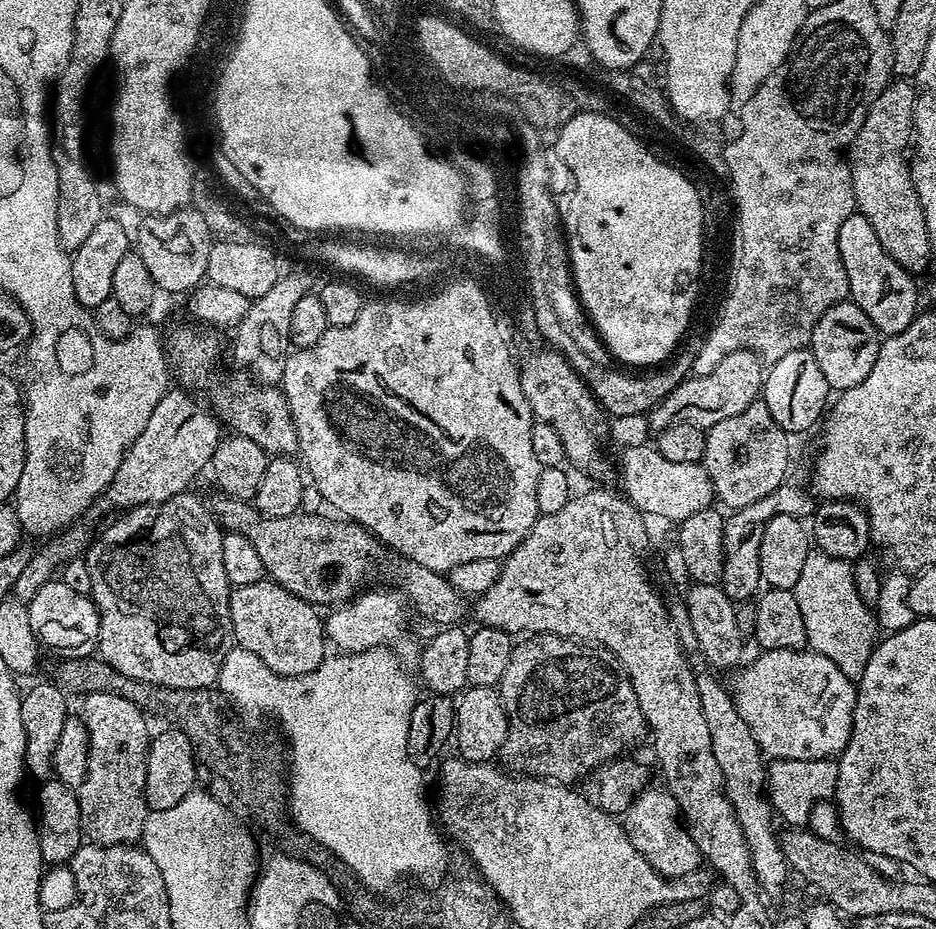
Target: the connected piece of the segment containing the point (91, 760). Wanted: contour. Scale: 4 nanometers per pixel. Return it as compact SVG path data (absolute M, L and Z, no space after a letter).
M90 694L83 697L82 717L89 732L87 779L78 787L80 798L80 827L83 835L94 844L135 845L143 837L144 823L150 811L144 791L146 790L146 758L148 757L149 721L134 702L118 698L118 694Z

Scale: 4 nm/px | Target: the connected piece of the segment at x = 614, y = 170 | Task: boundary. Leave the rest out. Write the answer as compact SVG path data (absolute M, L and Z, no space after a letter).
M580 116L580 120L567 120L559 132L555 133L556 156L568 167L572 180L576 185L568 192L568 197L559 205L558 215L562 221L562 232L568 236L568 256L572 259L572 276L576 279L574 289L583 304L587 319L596 329L597 335L604 341L605 347L621 365L636 366L632 364L644 364L640 366L659 366L669 359L677 351L680 341L684 337L680 335L680 328L684 328L684 316L688 316L688 307L692 305L692 288L696 288L696 260L700 260L700 204L696 204L696 192L676 176L676 172L668 172L664 164L656 164L640 144L628 140L616 124L608 124L608 120L600 120L600 116Z

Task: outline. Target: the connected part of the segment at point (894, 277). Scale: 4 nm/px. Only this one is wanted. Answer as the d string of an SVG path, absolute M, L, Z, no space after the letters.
M853 214L842 222L842 230L838 230L838 250L842 254L842 266L846 266L848 279L848 295L853 304L857 304L874 322L874 326L884 336L893 336L918 315L916 308L916 284L913 273L906 271L878 242L878 234L874 234L874 226L865 216Z

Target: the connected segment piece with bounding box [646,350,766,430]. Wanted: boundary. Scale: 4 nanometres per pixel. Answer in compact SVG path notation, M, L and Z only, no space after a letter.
M738 350L734 354L726 354L710 374L701 376L689 375L651 412L647 413L646 421L652 430L668 428L672 424L685 424L701 430L713 428L722 418L734 418L734 414L742 414L746 406L761 399L765 365L759 356L746 350Z

